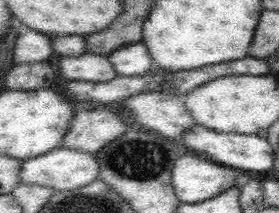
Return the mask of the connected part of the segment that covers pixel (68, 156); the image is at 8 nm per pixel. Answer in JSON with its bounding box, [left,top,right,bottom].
[19,149,100,191]

